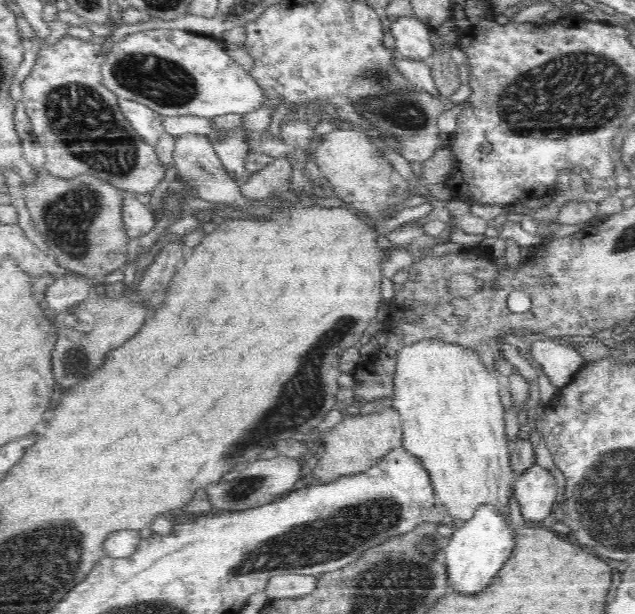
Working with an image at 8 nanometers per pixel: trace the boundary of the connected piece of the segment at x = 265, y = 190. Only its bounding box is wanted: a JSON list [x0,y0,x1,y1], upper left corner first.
[240,157,292,203]

